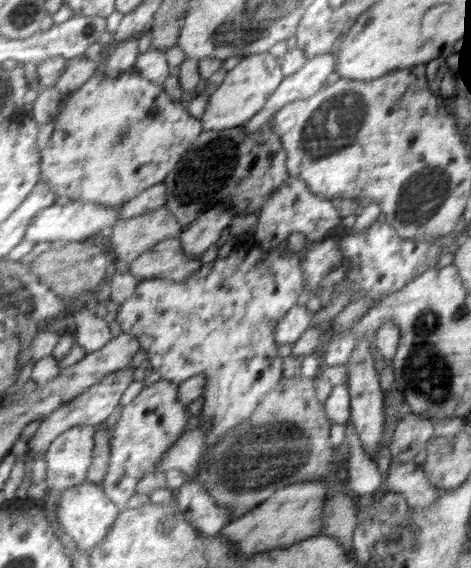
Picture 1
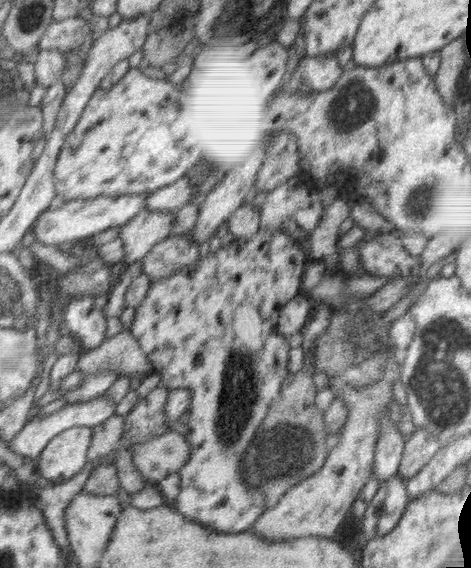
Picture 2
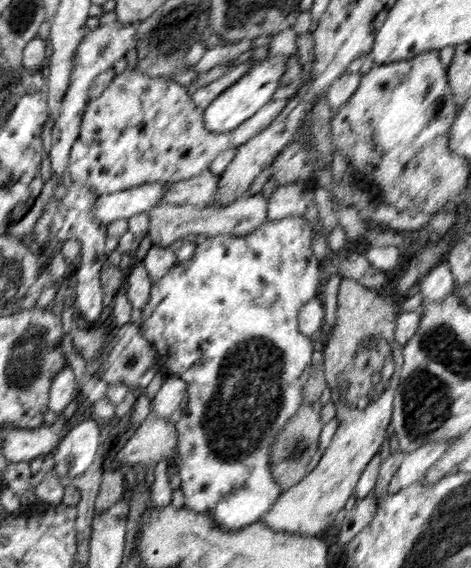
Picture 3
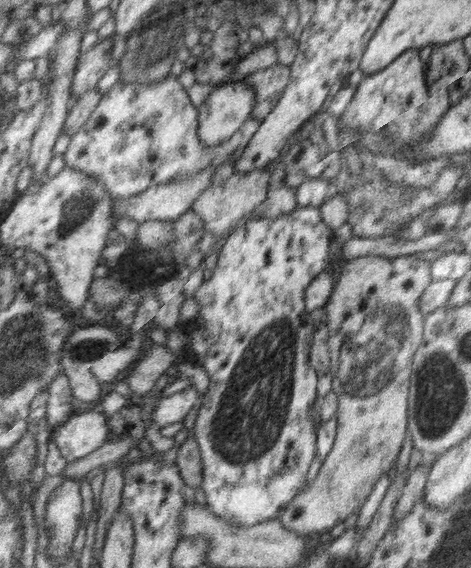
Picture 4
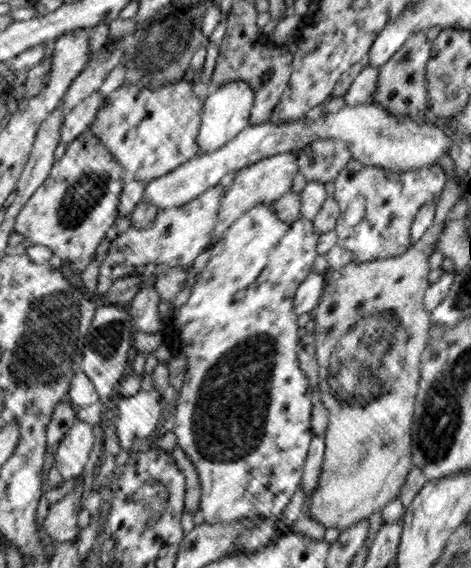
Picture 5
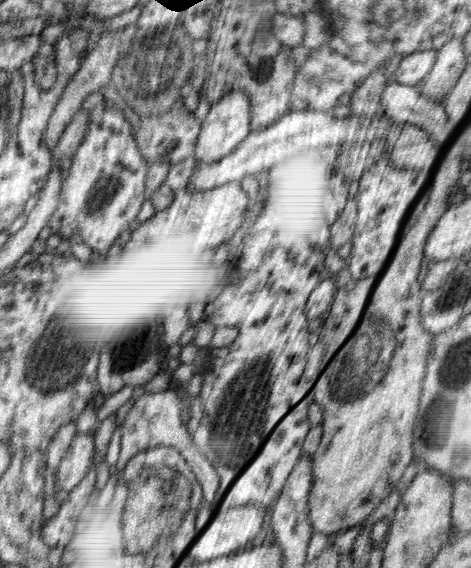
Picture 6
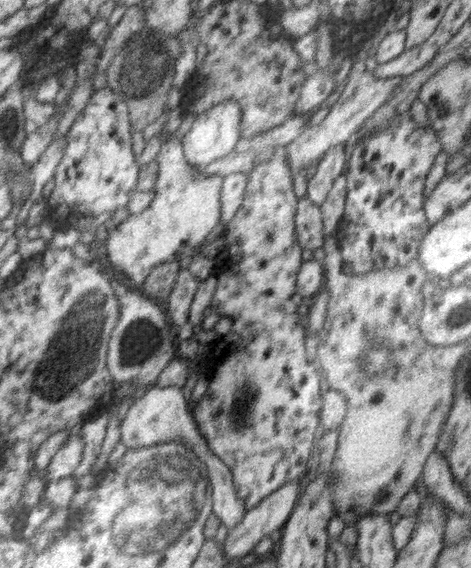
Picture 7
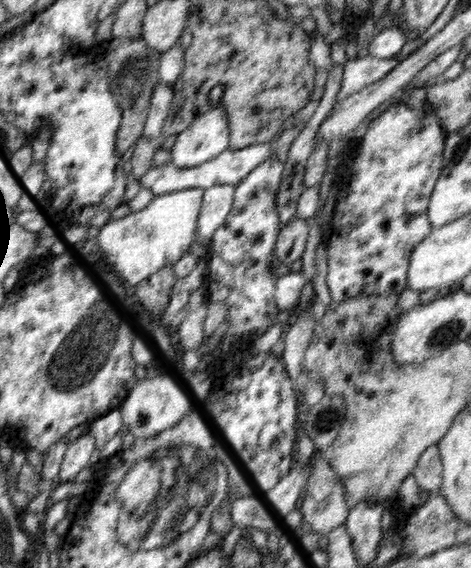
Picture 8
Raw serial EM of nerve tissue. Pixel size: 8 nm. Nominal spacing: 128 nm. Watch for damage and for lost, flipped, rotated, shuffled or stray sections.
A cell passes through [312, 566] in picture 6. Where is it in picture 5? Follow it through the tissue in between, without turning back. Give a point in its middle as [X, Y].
[341, 552]

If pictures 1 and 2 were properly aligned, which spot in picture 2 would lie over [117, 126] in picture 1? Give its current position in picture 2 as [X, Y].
[116, 128]

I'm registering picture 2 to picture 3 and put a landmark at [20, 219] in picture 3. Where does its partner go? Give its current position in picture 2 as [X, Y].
[0, 223]

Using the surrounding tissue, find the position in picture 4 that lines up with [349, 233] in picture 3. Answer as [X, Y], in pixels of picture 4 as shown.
[366, 220]

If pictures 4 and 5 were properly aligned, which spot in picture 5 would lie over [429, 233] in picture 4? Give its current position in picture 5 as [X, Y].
[414, 241]

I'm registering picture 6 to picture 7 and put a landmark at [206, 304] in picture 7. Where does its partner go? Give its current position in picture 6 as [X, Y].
[213, 313]

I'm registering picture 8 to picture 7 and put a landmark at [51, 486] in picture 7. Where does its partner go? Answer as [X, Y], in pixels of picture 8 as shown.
[64, 483]

